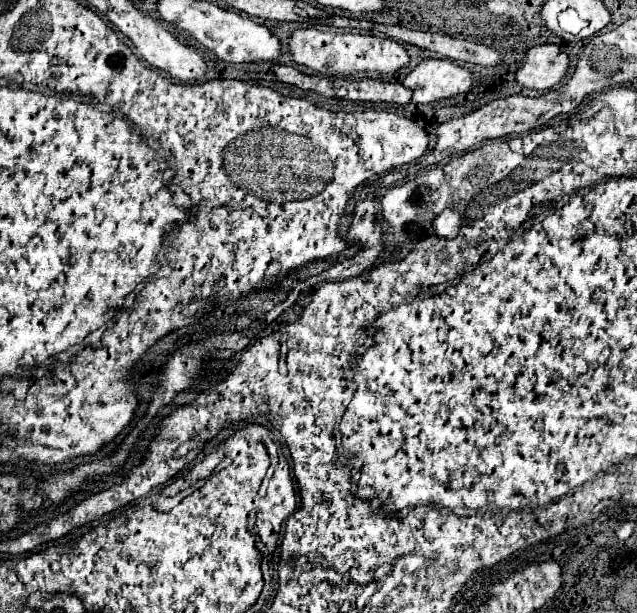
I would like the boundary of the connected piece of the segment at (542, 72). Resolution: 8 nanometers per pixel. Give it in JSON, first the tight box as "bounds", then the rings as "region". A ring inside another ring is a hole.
{"bounds":[516,45,570,91],"region":[[[538,45],[526,53],[522,67],[516,73],[516,81],[530,89],[548,91],[558,85],[570,69],[568,55],[556,45]]]}

